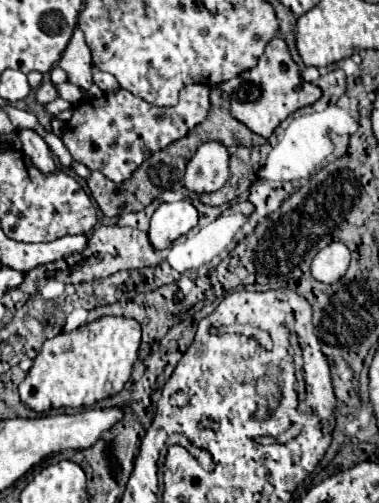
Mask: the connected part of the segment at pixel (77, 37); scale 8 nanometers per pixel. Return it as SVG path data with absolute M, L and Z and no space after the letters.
M74 30L74 36L70 38L70 44L64 52L64 56L58 62L60 68L68 72L68 78L72 84L76 84L80 90L88 92L88 88L94 84L92 82L92 58L90 58L90 48L86 46L82 30Z

